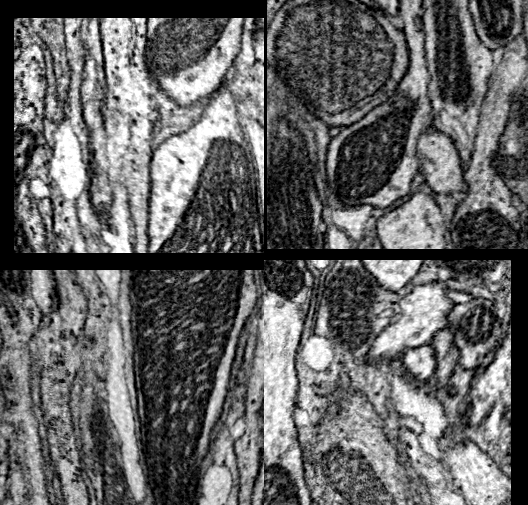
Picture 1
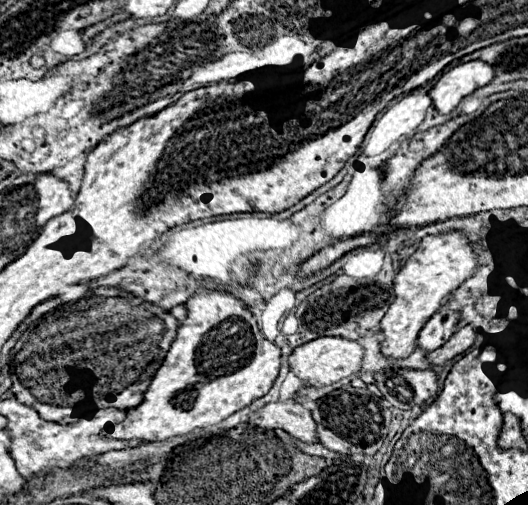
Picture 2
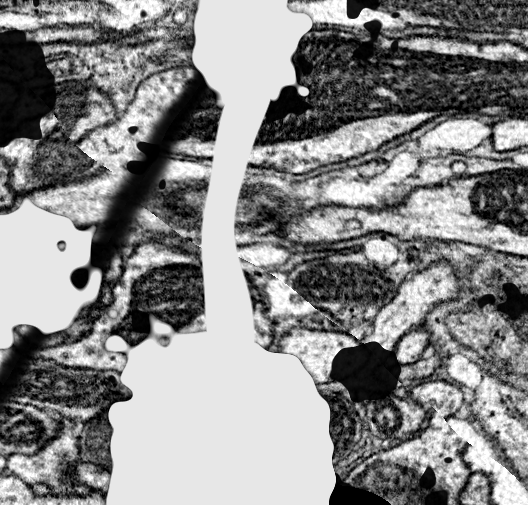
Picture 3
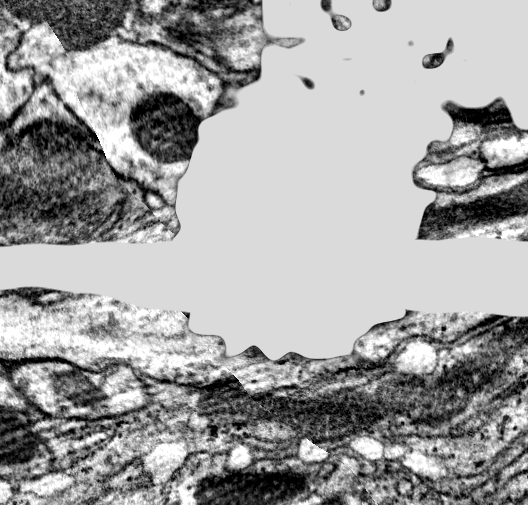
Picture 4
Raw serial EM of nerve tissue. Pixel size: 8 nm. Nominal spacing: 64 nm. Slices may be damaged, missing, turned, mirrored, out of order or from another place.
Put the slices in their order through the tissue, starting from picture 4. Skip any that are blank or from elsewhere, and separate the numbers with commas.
4, 2, 3, 1

